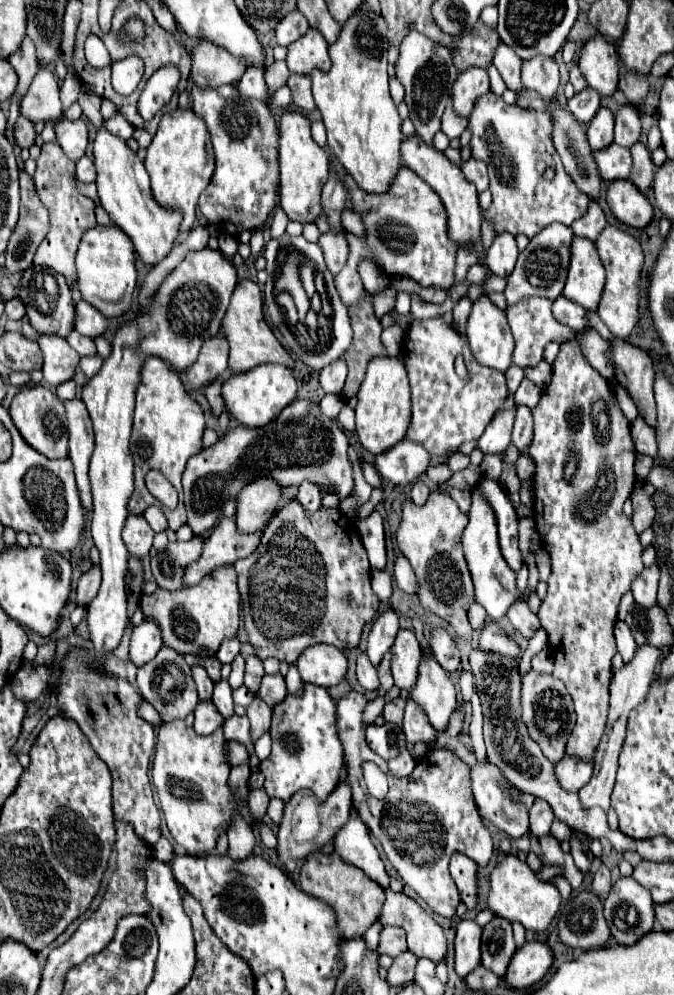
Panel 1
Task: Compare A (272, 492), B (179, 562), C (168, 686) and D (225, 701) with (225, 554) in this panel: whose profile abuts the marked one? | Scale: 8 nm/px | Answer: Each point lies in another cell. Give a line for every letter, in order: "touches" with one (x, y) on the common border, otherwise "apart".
A: touches (240, 532)
B: touches (192, 561)
C: apart
D: apart

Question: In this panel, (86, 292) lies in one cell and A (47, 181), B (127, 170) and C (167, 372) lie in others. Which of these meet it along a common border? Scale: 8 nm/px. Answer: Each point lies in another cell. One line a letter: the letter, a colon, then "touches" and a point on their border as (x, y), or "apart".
A: touches (76, 252)
B: touches (126, 235)
C: apart

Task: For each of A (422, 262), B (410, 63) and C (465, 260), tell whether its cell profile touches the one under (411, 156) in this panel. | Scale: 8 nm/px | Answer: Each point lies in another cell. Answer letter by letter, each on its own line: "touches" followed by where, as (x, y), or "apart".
A: touches (438, 197)
B: touches (423, 140)
C: touches (471, 250)

